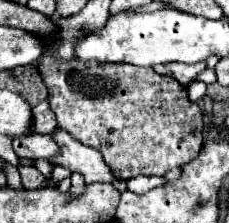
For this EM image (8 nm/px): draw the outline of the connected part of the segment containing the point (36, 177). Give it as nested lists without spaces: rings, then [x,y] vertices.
[[[32,165],[18,167],[21,181],[26,189],[36,189],[41,187],[45,182],[45,177]]]

